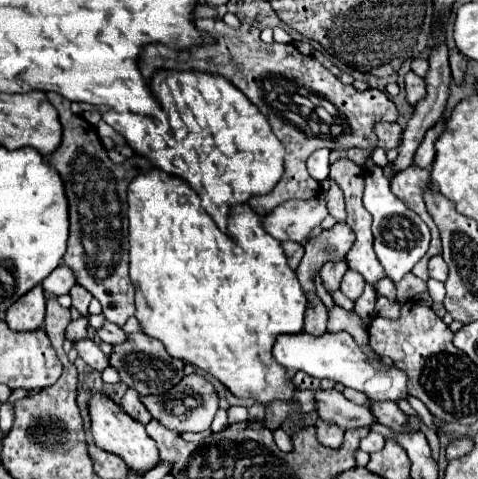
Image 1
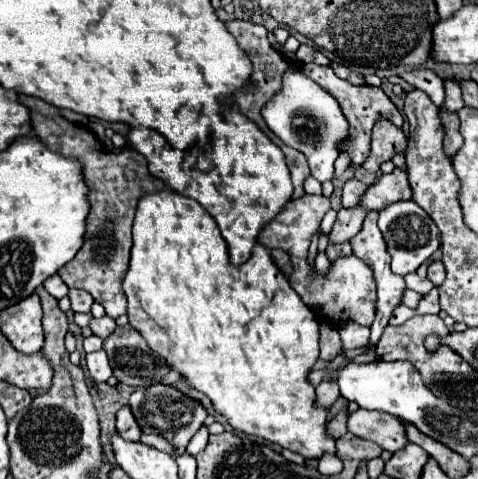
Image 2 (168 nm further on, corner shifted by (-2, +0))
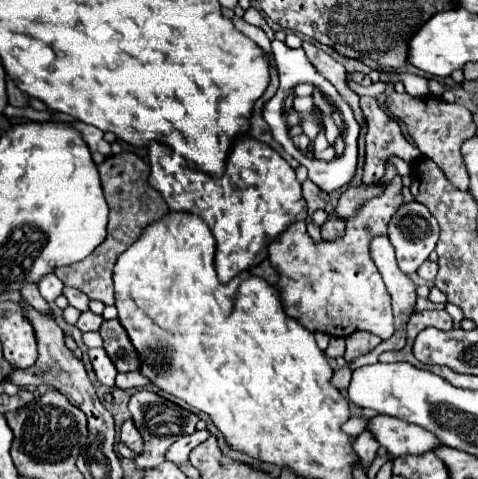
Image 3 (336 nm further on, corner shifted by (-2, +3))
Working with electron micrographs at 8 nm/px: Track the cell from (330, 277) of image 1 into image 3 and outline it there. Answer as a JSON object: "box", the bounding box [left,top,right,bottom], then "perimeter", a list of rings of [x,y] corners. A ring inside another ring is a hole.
{"box":[321,216,345,240],"perimeter":[[[329,216],[327,222],[321,226],[323,240],[337,240],[337,238],[341,238],[341,234],[345,234],[345,220]]]}

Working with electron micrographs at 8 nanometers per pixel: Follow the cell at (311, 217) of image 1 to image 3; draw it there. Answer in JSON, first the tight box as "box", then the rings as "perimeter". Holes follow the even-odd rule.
{"box":[267,176,401,338],"perimeter":[[[395,176],[385,192],[359,210],[357,216],[349,218],[347,232],[343,238],[333,242],[315,244],[305,228],[305,222],[293,222],[267,250],[271,264],[281,274],[277,288],[281,290],[285,312],[299,320],[311,332],[325,332],[329,336],[349,336],[357,330],[367,330],[379,338],[391,338],[393,314],[391,298],[381,280],[377,266],[369,256],[369,238],[375,234],[387,234],[389,218],[401,206],[401,176]]]}

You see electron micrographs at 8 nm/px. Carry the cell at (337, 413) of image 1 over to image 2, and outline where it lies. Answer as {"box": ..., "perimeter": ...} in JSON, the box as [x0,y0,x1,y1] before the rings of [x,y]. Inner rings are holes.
{"box":[347,409,409,453],"perimeter":[[[359,409],[349,415],[347,427],[353,435],[373,441],[389,453],[397,453],[409,443],[405,425],[397,417],[389,417],[389,413]]]}

